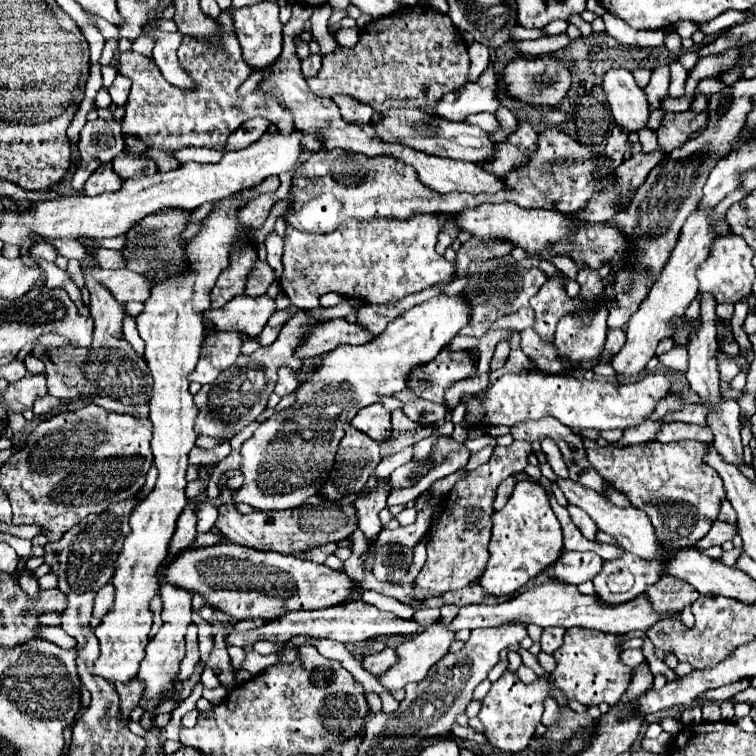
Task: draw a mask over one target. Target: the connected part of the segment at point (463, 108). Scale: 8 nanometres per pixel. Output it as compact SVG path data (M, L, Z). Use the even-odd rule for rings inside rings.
M489 64L477 82L467 82L465 86L461 86L461 92L445 94L439 106L427 112L453 122L463 122L467 116L477 112L489 112L495 116L499 104L499 82L493 72L493 64Z

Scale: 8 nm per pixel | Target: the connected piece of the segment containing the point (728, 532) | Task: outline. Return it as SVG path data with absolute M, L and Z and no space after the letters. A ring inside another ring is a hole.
M715 520L711 530L705 534L705 538L701 538L695 548L709 548L709 546L721 546L723 542L731 540L733 536L737 534L737 524L727 524L727 522L721 522L721 520Z

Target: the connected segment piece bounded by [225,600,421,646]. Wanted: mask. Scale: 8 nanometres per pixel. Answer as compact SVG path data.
M351 600L349 604L337 604L337 608L323 608L321 612L289 612L281 618L269 620L267 624L249 630L249 632L233 632L225 638L227 646L253 646L257 640L269 640L273 644L285 644L289 638L303 634L311 638L329 638L343 644L355 644L373 636L383 634L415 634L421 632L421 626L415 624L415 620L399 618L391 612L383 612L363 600Z

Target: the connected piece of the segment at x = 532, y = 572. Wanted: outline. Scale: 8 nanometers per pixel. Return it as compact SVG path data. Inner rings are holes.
M517 482L509 502L503 506L503 510L493 514L493 536L489 544L491 558L481 576L481 584L489 594L513 594L549 564L553 564L561 550L561 524L549 506L547 492L537 482Z

